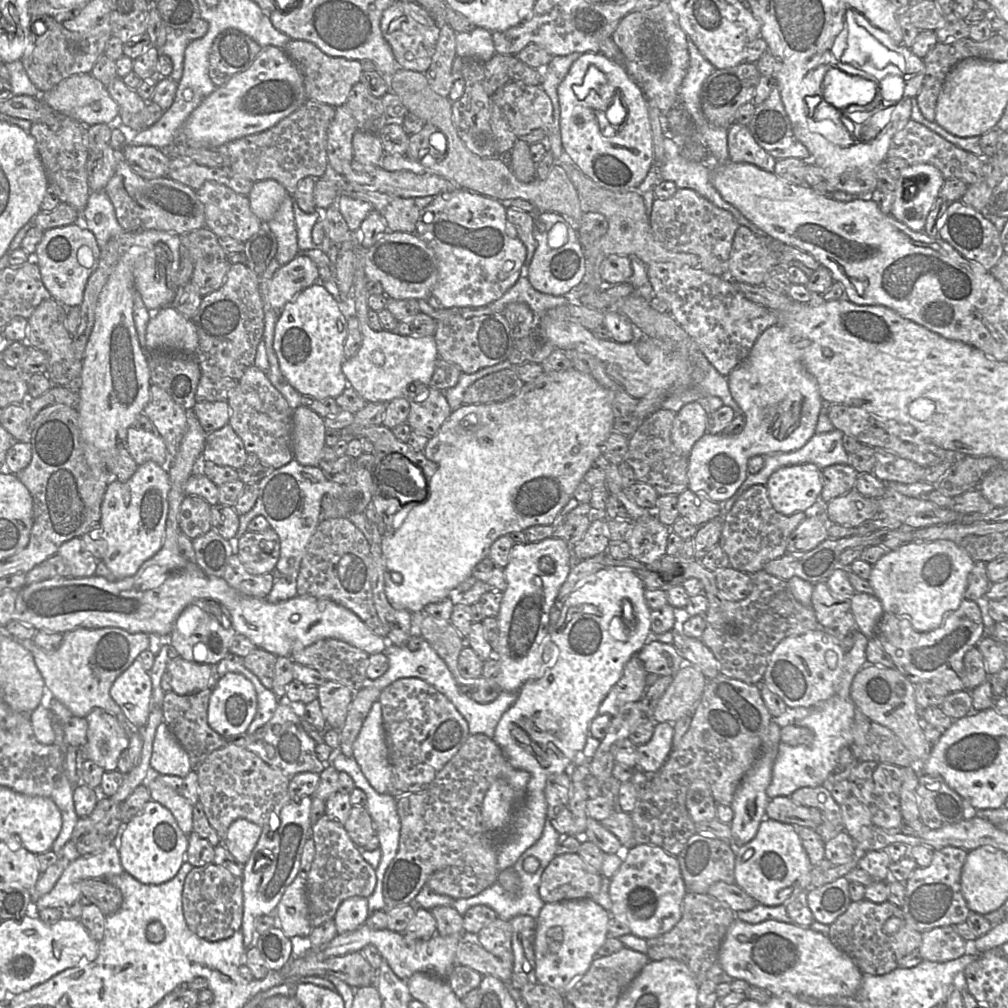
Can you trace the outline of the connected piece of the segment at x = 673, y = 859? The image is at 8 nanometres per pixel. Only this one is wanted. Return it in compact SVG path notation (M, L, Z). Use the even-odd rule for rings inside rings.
M637 844L623 850L623 862L610 879L611 916L624 923L631 934L651 939L669 932L682 917L685 887L677 856L655 845Z

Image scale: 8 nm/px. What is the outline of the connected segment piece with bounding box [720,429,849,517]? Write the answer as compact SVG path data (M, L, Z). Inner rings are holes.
M833 429L827 433L815 433L804 446L798 450L770 454L764 457L763 467L756 474L747 475L737 491L721 504L721 516L727 513L737 499L753 485L766 485L773 472L781 467L811 463L823 470L835 464L849 465L849 454L842 443L844 434Z

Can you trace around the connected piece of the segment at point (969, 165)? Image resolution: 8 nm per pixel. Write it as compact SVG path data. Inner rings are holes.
M912 119L893 136L887 150L886 159L892 157L903 158L909 165L933 165L941 172L945 180L957 178L964 181L967 185L975 184L983 177L984 162L982 158L955 146Z

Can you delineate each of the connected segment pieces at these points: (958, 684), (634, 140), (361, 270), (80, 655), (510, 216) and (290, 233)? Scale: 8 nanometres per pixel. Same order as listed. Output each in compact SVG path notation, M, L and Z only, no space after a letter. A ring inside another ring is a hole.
M963 599L959 608L946 616L943 623L929 632L918 632L905 619L891 613L884 613L879 621L875 637L880 641L885 652L891 657L894 668L902 673L911 683L936 682L943 685L950 693L965 690L963 682L964 656L973 647L977 647L986 635L986 627L980 607L975 601Z
M583 53L581 54L571 65L567 75L561 81L557 89L559 105L560 105L560 133L561 141L564 151L571 157L571 159L576 163L576 165L582 170L582 172L592 179L595 183L612 191L634 191L641 182L645 179L647 173L651 169L654 162L654 145L652 129L649 117L649 103L641 89L641 87L630 77L622 64L618 64L606 56L600 53ZM620 100L624 108L626 109L626 116L622 123L618 126L616 132L611 134L605 130L605 115L609 118L615 119L614 111L612 110L612 103L617 103Z
M354 233L354 283L353 299L356 317L362 334L359 351L342 364L342 371L348 380L349 387L355 389L367 402L388 403L396 398L407 398L411 386L429 385L436 361L439 358L434 336L411 337L402 336L386 330L374 331L368 324L367 312L368 278L365 274L366 252L368 249L358 243Z
M114 627L81 628L63 634L59 648L53 652L42 650L32 640L17 641L32 653L51 697L67 707L73 716L85 718L94 708L100 708L118 721L129 738L134 732L139 731L139 728L126 719L109 692L115 679L137 659L141 652L149 649L148 634L129 633Z
M506 208L507 221L511 226L510 234L515 234L527 249L526 259L521 268L520 276L527 277L528 268L536 249L536 241L533 234L534 216L535 214L519 209Z
M286 195L275 216L267 224L277 239L278 248L275 259L280 266L285 265L300 252L292 195Z

